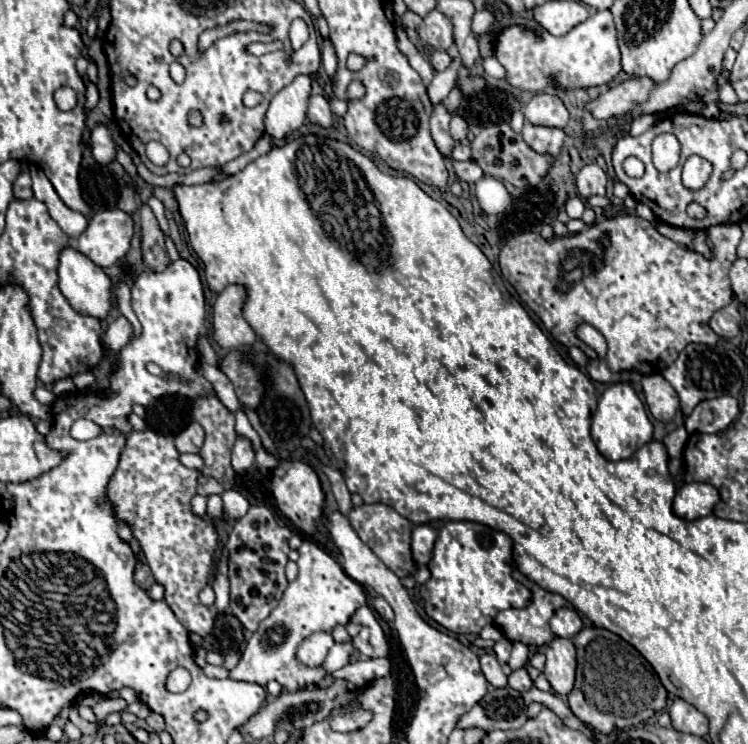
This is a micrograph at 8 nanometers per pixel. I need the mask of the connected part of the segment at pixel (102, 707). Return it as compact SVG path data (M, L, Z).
M120 697L115 699L103 698L93 710L97 720L103 721L109 714L121 712L127 706L127 702Z

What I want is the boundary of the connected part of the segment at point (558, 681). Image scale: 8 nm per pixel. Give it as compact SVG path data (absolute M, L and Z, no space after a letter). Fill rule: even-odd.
M554 638L546 646L544 676L556 694L568 694L574 686L576 674L576 650L572 640Z

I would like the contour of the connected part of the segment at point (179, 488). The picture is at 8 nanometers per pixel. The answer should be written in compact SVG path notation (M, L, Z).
M150 428L138 432L132 430L126 438L126 446L120 454L120 464L116 472L112 474L108 482L108 500L112 502L114 516L118 522L124 522L130 526L132 536L140 542L140 548L146 556L148 566L152 568L152 574L160 586L166 590L166 604L172 608L180 624L188 632L196 632L200 636L208 636L208 632L214 626L214 614L208 606L204 606L198 598L198 594L210 584L212 572L214 572L214 552L218 546L218 530L216 524L208 518L200 518L192 512L190 500L196 494L196 480L198 472L186 468L178 460L178 450L174 443L174 437L158 434Z

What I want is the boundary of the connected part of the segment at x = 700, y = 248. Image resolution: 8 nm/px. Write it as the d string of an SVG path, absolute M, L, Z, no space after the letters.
M696 232L696 240L694 240L694 250L700 252L706 260L712 258L712 250L706 244L706 232Z

